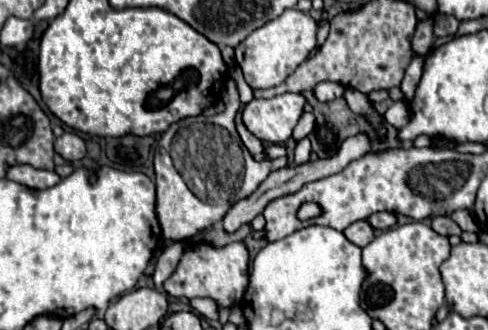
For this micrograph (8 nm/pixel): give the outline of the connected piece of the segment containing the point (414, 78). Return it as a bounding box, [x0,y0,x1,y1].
[400,56,424,104]

